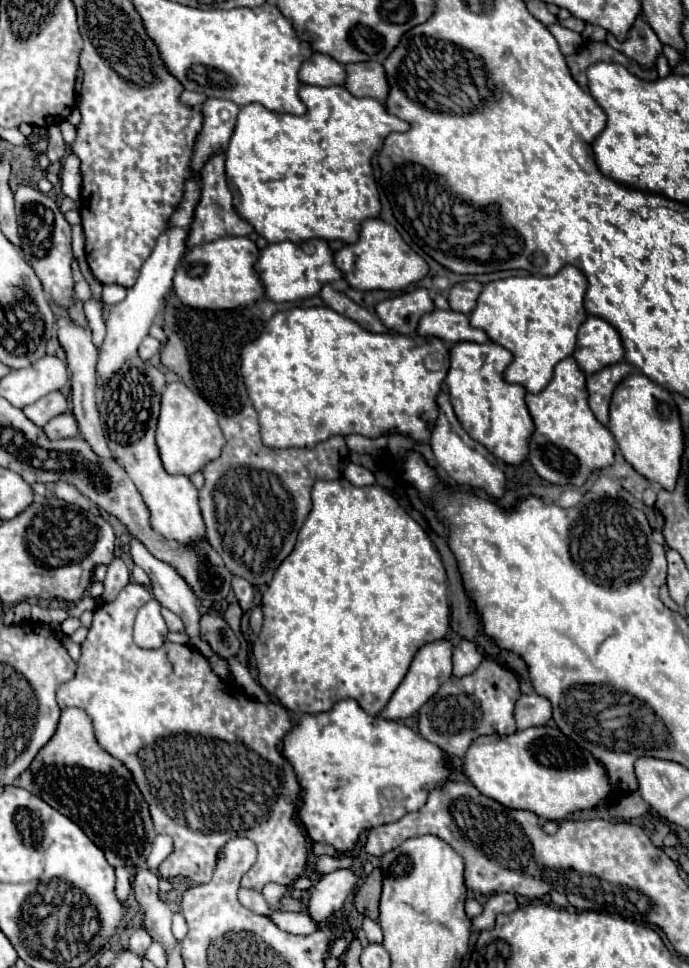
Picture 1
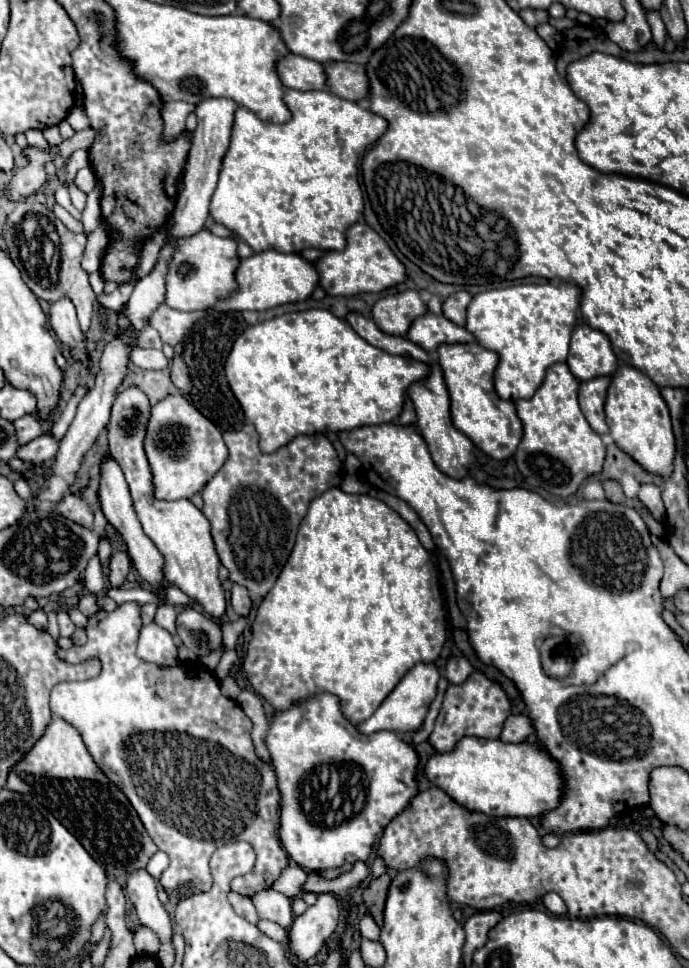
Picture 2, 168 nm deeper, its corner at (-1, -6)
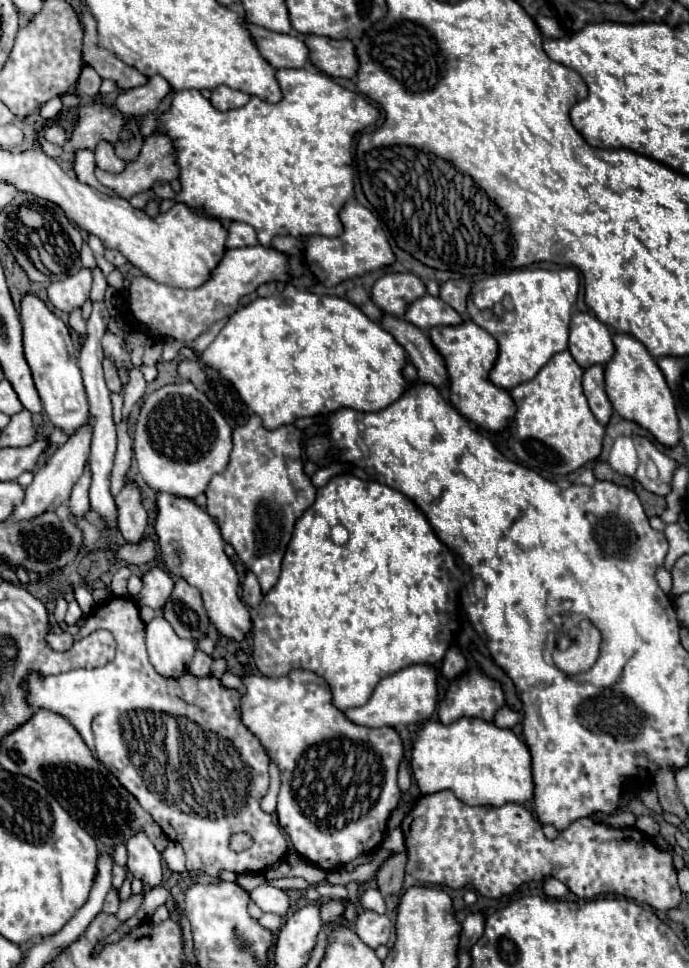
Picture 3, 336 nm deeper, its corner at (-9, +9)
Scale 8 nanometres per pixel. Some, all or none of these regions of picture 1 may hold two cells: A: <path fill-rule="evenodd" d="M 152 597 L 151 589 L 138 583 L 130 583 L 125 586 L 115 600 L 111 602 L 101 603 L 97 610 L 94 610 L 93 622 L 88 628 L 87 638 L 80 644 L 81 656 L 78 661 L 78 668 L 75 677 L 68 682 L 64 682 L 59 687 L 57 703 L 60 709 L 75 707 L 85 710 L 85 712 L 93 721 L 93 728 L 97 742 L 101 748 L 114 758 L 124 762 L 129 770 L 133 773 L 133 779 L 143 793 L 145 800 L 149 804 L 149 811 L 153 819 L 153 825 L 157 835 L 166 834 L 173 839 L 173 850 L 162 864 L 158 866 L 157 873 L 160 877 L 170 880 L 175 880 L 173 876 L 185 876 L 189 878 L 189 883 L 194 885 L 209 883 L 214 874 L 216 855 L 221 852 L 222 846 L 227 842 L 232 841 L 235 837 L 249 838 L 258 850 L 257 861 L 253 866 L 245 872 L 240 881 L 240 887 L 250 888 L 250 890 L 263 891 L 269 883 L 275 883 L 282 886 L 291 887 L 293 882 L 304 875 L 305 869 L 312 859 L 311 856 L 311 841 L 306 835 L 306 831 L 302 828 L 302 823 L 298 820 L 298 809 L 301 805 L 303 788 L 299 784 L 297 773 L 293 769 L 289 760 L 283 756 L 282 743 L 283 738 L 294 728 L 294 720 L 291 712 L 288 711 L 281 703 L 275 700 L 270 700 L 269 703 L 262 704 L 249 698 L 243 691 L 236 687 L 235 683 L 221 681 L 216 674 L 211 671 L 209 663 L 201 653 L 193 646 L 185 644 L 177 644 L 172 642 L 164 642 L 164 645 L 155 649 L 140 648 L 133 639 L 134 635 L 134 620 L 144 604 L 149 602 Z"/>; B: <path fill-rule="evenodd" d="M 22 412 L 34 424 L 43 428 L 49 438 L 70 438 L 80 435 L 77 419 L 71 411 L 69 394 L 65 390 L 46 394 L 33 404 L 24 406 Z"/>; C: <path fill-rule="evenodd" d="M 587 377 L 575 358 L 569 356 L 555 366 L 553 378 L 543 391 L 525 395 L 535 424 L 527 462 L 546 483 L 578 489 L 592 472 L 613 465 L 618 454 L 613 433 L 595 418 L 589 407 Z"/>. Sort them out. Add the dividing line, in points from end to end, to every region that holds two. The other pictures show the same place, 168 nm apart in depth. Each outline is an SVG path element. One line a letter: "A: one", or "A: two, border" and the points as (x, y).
A: one
B: two, border (70, 410), (55, 415), (42, 427)
C: one

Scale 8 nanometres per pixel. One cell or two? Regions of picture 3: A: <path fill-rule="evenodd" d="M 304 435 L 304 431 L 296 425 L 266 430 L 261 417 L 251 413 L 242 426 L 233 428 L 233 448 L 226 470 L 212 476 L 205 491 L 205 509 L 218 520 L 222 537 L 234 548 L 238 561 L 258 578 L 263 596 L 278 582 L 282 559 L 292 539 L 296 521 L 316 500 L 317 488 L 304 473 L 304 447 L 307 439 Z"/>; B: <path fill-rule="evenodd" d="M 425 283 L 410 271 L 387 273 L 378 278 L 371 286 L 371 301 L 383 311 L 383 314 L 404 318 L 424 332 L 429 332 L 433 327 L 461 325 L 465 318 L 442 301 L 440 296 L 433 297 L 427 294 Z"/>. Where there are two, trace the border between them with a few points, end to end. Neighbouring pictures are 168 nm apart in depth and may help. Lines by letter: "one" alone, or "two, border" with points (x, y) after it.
A: one
B: two, border (427, 294), (413, 300), (407, 306), (404, 317)

